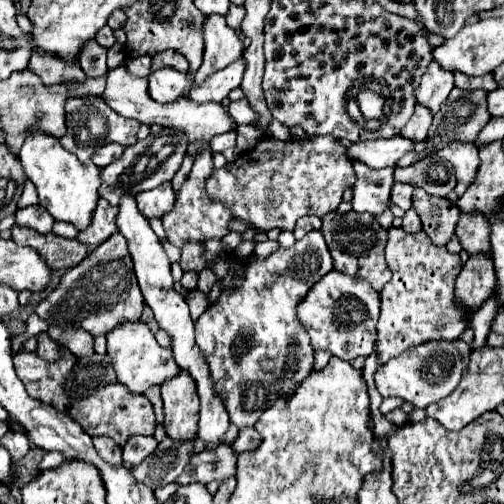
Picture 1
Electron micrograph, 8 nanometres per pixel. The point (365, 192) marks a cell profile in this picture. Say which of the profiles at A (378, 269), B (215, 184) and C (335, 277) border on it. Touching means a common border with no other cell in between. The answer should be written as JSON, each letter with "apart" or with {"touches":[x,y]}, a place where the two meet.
{"A":{"touches":[363,212]},"B":{"touches":[354,174]},"C":"apart"}

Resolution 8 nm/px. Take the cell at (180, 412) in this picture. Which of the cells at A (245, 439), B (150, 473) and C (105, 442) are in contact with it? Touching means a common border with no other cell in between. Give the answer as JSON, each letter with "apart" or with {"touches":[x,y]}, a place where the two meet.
{"A":"apart","B":{"touches":[178,439]},"C":"apart"}

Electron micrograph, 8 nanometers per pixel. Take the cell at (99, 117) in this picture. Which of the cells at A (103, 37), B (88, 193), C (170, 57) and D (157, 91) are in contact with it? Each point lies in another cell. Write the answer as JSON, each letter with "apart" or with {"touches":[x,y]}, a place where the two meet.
{"A":"apart","B":{"touches":[72,153]},"C":"apart","D":"apart"}

